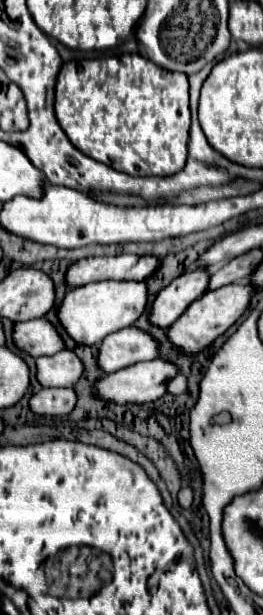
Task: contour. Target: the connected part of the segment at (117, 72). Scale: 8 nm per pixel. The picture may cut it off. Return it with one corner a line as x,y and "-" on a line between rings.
138,53
96,57
96,73
92,61
94,59
80,59
64,63
56,81
56,119
70,143
88,157
128,175
168,177
178,173
186,163
190,131
186,75
162,69

